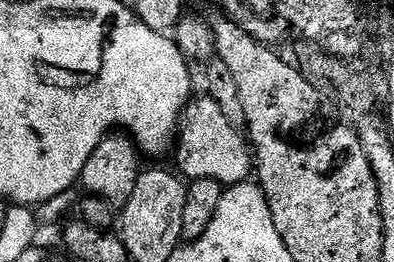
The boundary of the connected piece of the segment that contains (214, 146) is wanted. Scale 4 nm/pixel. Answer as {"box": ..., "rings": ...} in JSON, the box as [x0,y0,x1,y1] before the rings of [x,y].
{"box":[176,96,256,188],"rings":[[[209,96],[201,97],[195,97],[187,105],[185,117],[180,123],[180,141],[176,150],[179,150],[178,158],[182,161],[181,173],[190,180],[216,180],[226,188],[234,186],[237,182],[247,181],[256,166],[249,141],[244,137],[243,131],[231,124],[220,112],[220,104],[216,104],[216,100]]]}

